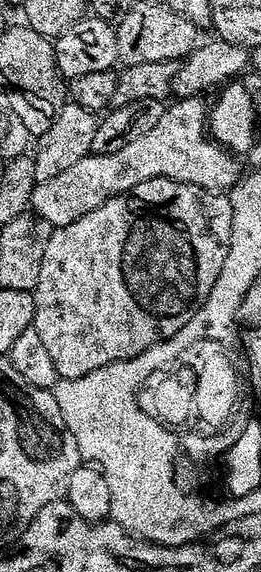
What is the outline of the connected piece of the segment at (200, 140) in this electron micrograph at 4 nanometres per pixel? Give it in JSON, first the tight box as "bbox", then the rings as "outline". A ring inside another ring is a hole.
{"bbox":[30,97,243,227],"outline":[[[182,97],[174,100],[166,108],[163,119],[143,135],[143,139],[135,139],[135,143],[123,147],[123,151],[115,151],[111,155],[99,155],[92,152],[89,156],[79,159],[72,167],[67,167],[55,179],[38,181],[34,187],[34,193],[30,199],[31,209],[36,216],[41,217],[51,226],[60,227],[75,223],[83,215],[95,211],[103,203],[107,203],[112,197],[119,197],[123,193],[129,192],[139,183],[143,183],[152,177],[166,177],[172,181],[182,181],[195,187],[212,189],[214,191],[228,191],[241,180],[243,168],[236,156],[224,146],[213,140],[207,132],[207,105],[204,105],[201,97]]]}

